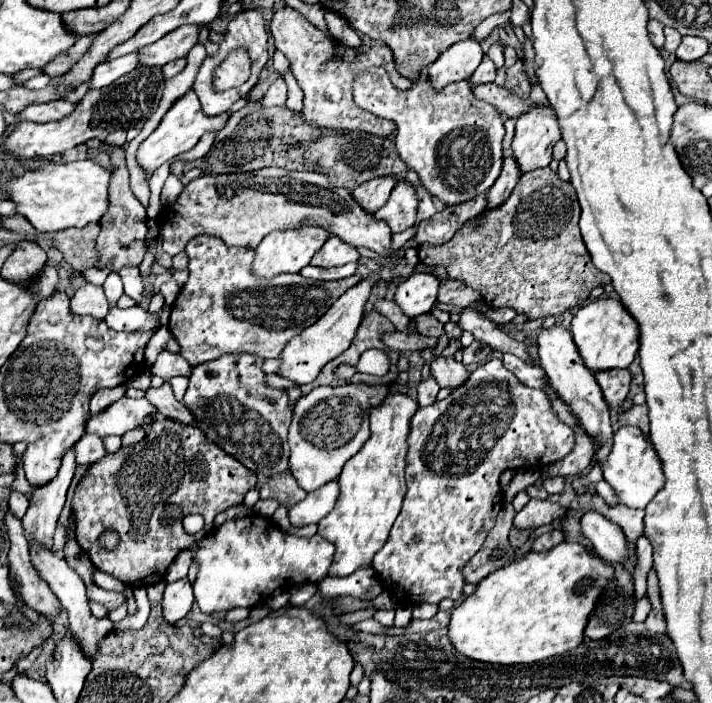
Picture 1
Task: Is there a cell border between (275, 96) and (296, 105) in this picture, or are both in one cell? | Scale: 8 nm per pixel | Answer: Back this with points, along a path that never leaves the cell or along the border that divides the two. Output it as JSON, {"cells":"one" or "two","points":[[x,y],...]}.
{"cells":"two","points":[[282,75],[288,86],[288,94],[286,97],[284,107]]}

